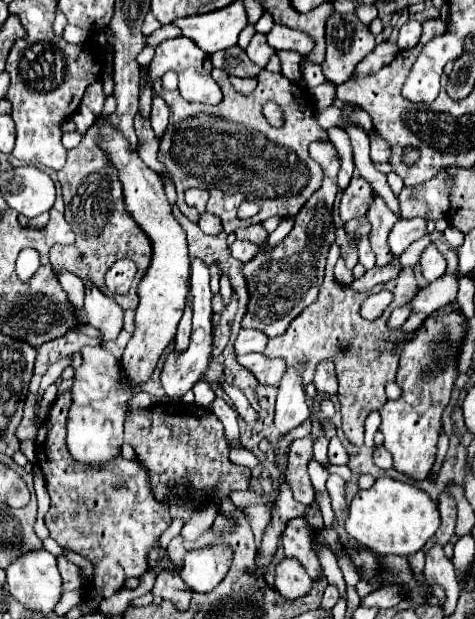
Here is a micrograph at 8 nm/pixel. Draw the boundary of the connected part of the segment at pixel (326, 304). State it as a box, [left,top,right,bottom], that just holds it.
[264,243,418,445]

